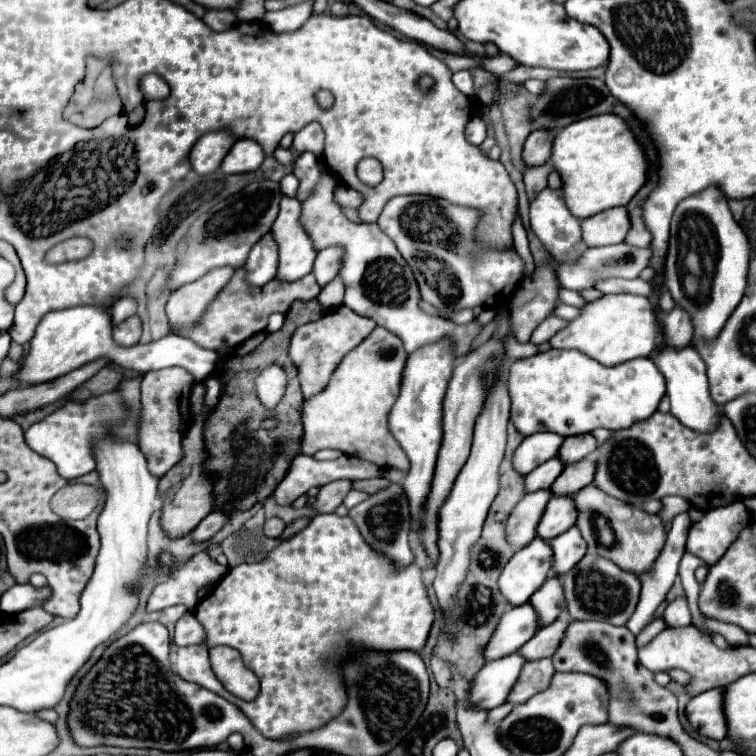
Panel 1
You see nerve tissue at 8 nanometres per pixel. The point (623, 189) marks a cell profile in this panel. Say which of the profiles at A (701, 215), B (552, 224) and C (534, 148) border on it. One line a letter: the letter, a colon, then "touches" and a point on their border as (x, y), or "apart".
A: apart
B: touches (567, 206)
C: touches (552, 146)

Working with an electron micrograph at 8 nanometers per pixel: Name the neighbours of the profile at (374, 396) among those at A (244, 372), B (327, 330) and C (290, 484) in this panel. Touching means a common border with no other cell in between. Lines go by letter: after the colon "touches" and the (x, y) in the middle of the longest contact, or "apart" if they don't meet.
A: touches (302, 426)
B: touches (340, 362)
C: touches (364, 459)

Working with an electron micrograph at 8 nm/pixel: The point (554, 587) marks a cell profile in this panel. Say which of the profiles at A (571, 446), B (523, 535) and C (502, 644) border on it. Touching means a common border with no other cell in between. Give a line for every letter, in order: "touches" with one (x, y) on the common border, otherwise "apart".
A: apart
B: apart
C: touches (536, 611)

